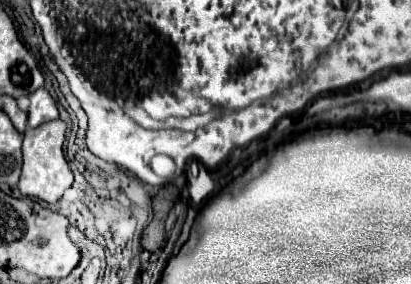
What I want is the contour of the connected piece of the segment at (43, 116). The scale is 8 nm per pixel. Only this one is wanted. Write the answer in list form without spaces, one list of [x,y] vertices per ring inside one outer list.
[[[37,89],[35,93],[29,95],[31,99],[31,107],[29,107],[29,127],[37,127],[41,123],[47,123],[47,121],[53,121],[59,117],[59,111],[57,111],[57,105],[53,101],[53,97],[47,93],[47,89]]]

